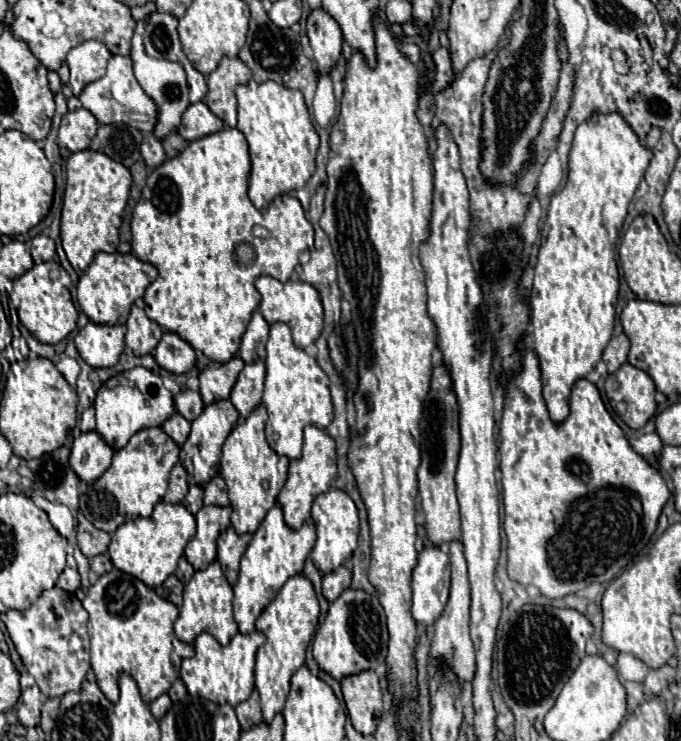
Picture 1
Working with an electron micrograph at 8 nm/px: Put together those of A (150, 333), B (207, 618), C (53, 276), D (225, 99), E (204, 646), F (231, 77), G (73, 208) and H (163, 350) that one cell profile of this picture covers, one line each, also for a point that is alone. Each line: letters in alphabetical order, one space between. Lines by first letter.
A
B
C
D F
E
G
H

